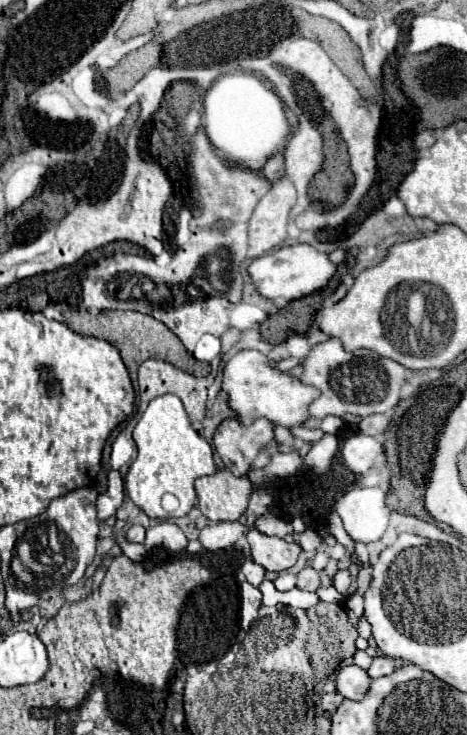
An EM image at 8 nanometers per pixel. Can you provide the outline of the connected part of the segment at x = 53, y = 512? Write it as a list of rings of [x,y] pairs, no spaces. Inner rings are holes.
[[[81,487],[81,489],[75,489],[63,497],[57,497],[49,503],[45,515],[47,519],[55,521],[57,527],[63,527],[63,533],[65,537],[69,539],[69,543],[75,547],[77,551],[77,561],[75,561],[75,569],[71,571],[71,585],[77,583],[87,567],[91,565],[93,557],[95,557],[95,545],[97,545],[97,535],[99,535],[99,527],[97,527],[97,507],[95,507],[95,501],[97,501],[97,491],[93,487]],[[81,499],[89,499],[89,505],[83,505]]]

